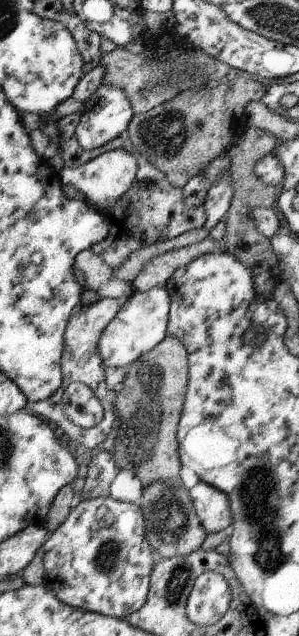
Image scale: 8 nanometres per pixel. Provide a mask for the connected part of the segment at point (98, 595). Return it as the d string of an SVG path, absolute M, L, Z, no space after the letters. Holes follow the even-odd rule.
M95 497L85 499L84 501L82 500L75 508L71 508L67 520L65 520L65 522L63 522L63 524L61 524L61 526L59 526L59 528L51 534L51 536L46 540L46 544L43 546L43 562L46 572L43 584L51 588L57 598L72 607L101 613L102 615L121 617L127 620L131 614L137 613L138 610L146 604L146 600L150 592L150 577L155 566L157 566L158 560L160 559L159 555L155 553L155 549L152 544L147 542L148 538L145 538L145 527L146 518L143 518L143 514L141 514L141 510L139 510L139 505L137 504L127 504L127 502L124 501L111 500L111 497ZM103 508L107 508L107 514L111 514L111 516L113 516L113 522L111 522L109 526L103 526Z

